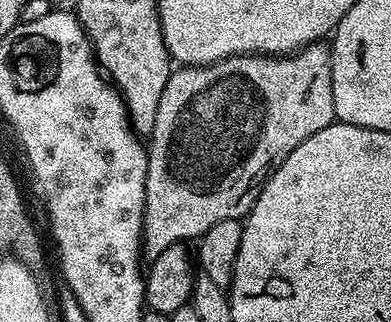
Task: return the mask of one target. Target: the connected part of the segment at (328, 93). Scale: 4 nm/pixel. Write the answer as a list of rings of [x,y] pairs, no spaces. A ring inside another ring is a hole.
[[[323,43],[306,45],[290,55],[246,53],[212,65],[176,68],[169,83],[165,83],[165,91],[161,91],[157,119],[153,119],[153,131],[146,146],[142,256],[154,259],[165,247],[190,242],[190,237],[202,237],[213,223],[246,218],[271,172],[281,167],[309,135],[317,135],[317,131],[336,121],[331,51]]]

